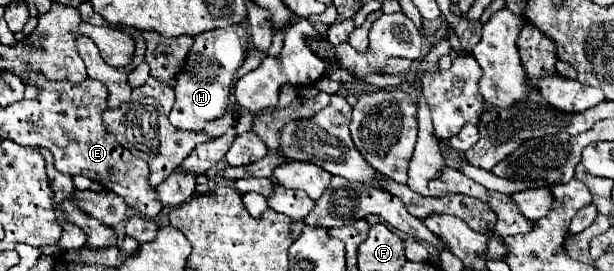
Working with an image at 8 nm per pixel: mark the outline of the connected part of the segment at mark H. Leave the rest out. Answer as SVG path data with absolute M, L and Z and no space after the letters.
M240 24L194 36L194 46L188 52L184 68L176 74L176 102L170 114L170 120L176 128L200 132L206 122L226 114L232 80L246 58L246 50L248 34L240 28Z

